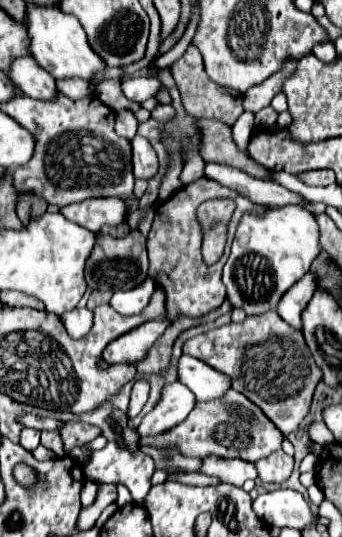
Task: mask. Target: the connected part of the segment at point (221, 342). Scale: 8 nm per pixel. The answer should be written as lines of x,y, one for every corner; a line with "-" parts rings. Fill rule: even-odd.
276,312
250,316
240,324
230,322
208,334
190,338
184,344
184,354
228,374
232,388
252,400
284,436
294,432
310,412
312,394
322,378
302,332
288,326

